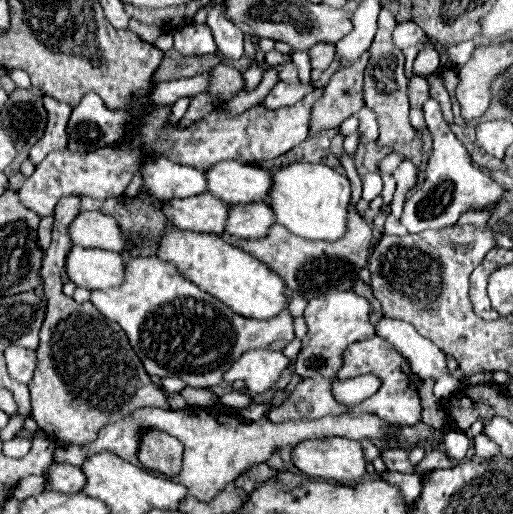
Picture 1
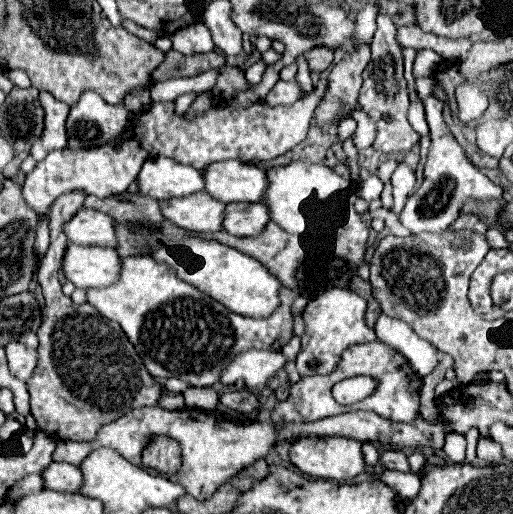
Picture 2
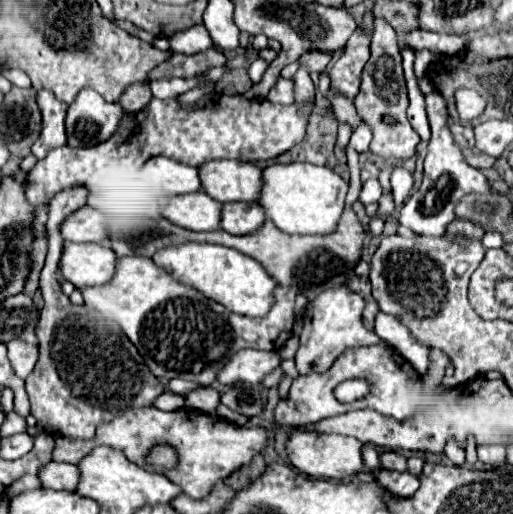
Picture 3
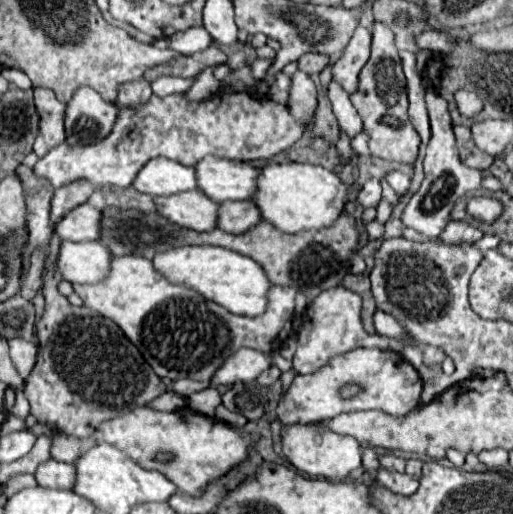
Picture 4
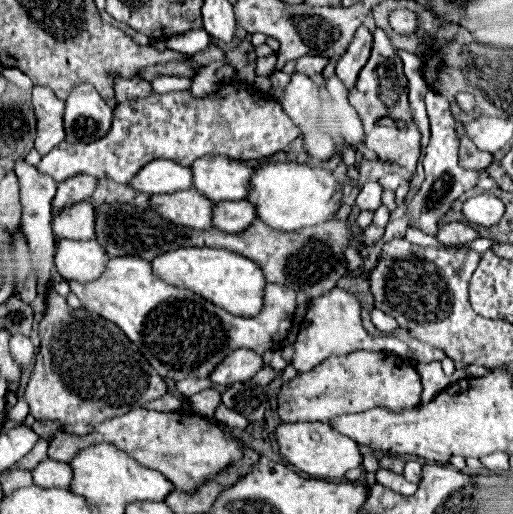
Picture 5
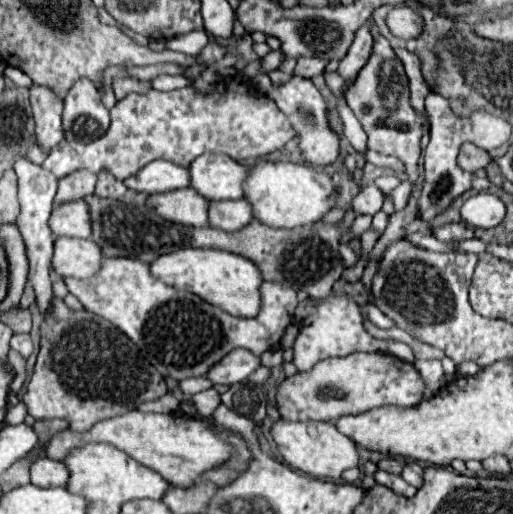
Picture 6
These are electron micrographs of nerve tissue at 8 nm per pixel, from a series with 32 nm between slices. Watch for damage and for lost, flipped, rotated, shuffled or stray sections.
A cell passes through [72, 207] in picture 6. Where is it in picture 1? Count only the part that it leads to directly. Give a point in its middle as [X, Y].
[97, 230]

